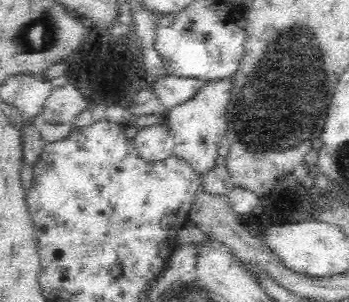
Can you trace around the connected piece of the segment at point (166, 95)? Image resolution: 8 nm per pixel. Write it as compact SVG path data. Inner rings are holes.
M166 75L153 79L154 88L159 96L160 103L162 103L162 112L169 110L171 107L190 101L201 90L208 87L209 81L203 79L187 78L187 77L174 77Z

